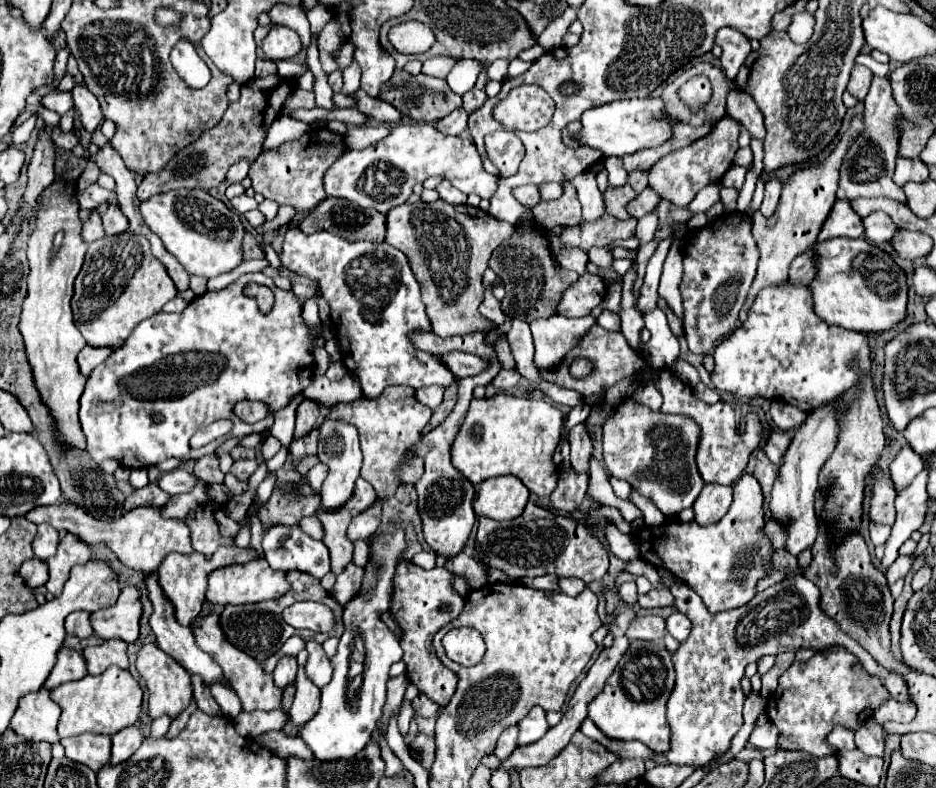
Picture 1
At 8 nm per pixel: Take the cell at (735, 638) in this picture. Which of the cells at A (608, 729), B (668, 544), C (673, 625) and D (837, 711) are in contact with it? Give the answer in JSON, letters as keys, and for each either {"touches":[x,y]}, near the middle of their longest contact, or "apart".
{"A":{"touches":[666,704]},"B":{"touches":[707,608]},"C":{"touches":[690,622]},"D":{"touches":[861,665]}}

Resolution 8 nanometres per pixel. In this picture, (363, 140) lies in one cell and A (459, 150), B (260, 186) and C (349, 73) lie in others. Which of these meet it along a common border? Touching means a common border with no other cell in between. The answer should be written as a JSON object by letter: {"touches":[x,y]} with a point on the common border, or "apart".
{"A":{"touches":[371,145]},"B":{"touches":[346,142]},"C":"apart"}

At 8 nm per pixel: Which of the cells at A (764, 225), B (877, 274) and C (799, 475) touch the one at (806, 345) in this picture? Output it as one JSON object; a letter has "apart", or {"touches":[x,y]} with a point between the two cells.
{"A":{"touches":[758,292]},"B":{"touches":[826,321]},"C":{"touches":[822,405]}}

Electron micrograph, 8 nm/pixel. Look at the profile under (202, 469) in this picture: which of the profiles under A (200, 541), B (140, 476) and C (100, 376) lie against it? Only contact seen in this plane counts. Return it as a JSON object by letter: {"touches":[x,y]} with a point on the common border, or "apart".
{"A":{"touches":[203,479]},"B":"apart","C":{"touches":[204,455]}}

